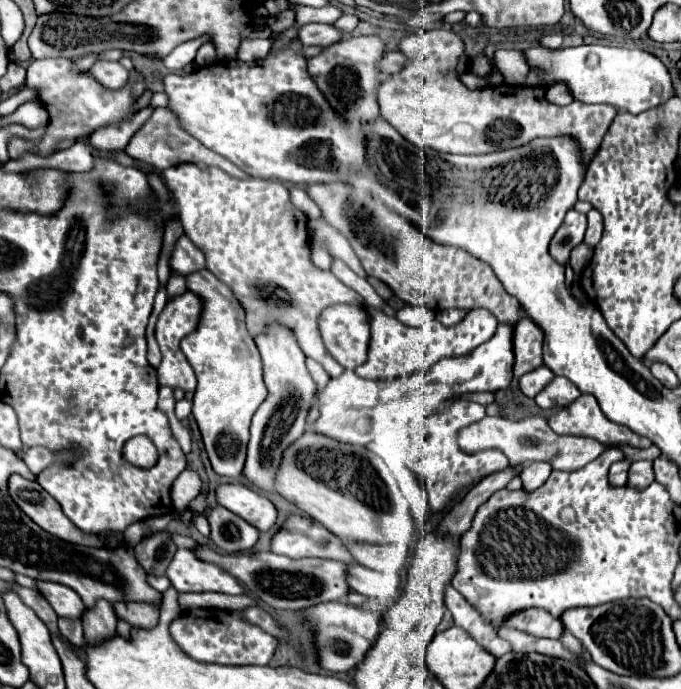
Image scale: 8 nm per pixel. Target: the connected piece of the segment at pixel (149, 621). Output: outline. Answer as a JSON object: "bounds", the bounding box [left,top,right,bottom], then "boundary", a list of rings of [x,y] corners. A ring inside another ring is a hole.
{"bounds":[115,604,159,628],"boundary":[[[115,604],[115,614],[119,620],[129,622],[133,628],[155,628],[159,620],[159,610],[149,604]]]}

